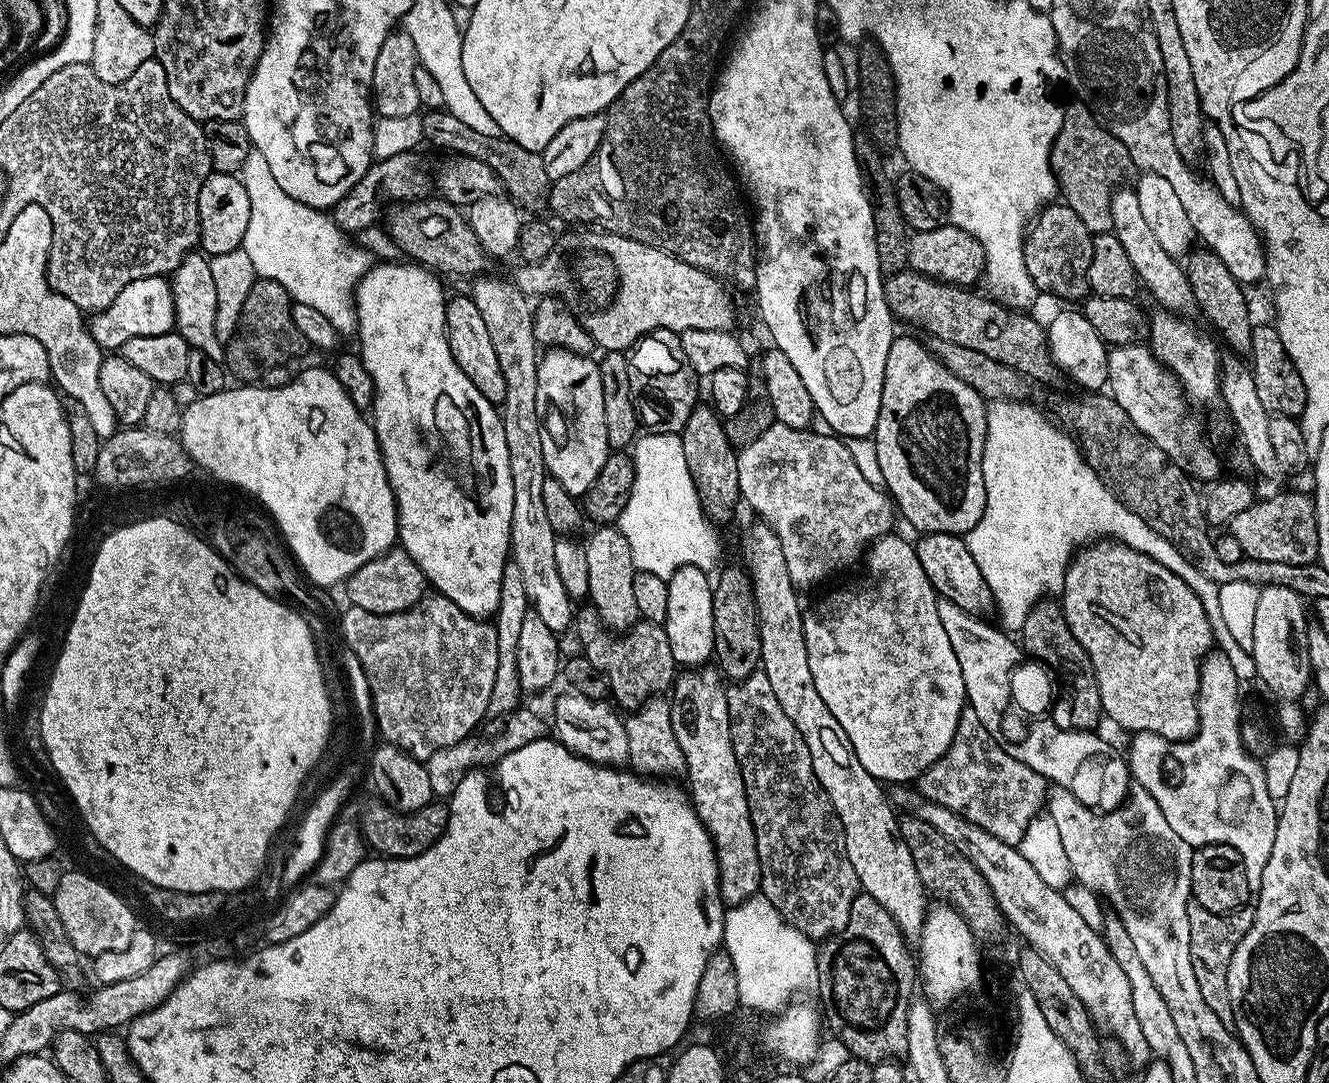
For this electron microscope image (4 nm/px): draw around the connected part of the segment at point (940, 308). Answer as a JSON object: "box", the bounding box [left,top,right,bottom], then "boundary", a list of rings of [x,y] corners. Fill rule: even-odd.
{"box":[884,270,1070,392],"boundary":[[[911,270],[891,273],[885,279],[884,283],[884,297],[887,300],[888,308],[891,310],[893,317],[896,317],[899,321],[900,319],[902,319],[912,324],[916,324],[920,326],[922,329],[926,330],[925,333],[927,335],[938,337],[939,340],[957,343],[958,346],[969,347],[970,350],[981,351],[983,355],[987,355],[989,358],[995,361],[1002,362],[1003,365],[1010,366],[1011,369],[1014,369],[1014,371],[1018,373],[1022,373],[1022,375],[1024,375],[1025,378],[1027,378],[1029,381],[1032,381],[1033,383],[1035,383],[1036,381],[1044,386],[1048,386],[1050,388],[1058,390],[1057,392],[1063,391],[1064,389],[1062,388],[1065,385],[1068,386],[1070,381],[1065,372],[1061,370],[1061,368],[1058,367],[1058,365],[1053,360],[1052,352],[1049,350],[1047,327],[1042,322],[1040,324],[1032,317],[1022,313],[1024,312],[1022,310],[1017,310],[1011,307],[1008,307],[1009,308],[1008,309],[1002,306],[1000,303],[994,300],[990,300],[972,291],[976,290],[964,287],[963,285],[942,283],[938,280],[930,279],[928,276],[924,276],[920,272],[913,272]]]}

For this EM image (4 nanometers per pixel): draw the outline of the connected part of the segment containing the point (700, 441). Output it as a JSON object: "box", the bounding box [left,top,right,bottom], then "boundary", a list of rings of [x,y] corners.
{"box":[678,402,742,526],"boundary":[[[700,402],[690,414],[690,418],[686,418],[686,426],[678,435],[682,442],[682,454],[686,454],[686,466],[690,466],[690,474],[700,495],[700,505],[717,525],[723,526],[735,514],[736,503],[739,505],[742,500],[738,486],[738,462],[736,461],[738,452],[732,447],[730,438],[726,438],[724,420],[717,414],[711,403]]]}

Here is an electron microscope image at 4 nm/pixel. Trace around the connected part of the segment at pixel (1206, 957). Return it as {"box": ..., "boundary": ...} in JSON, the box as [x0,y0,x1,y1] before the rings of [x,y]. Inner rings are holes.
{"box":[1188,902,1256,1024],"boundary":[[[1195,902],[1189,903],[1188,906],[1188,917],[1190,918],[1190,950],[1192,951],[1194,974],[1198,978],[1198,990],[1202,990],[1202,998],[1206,998],[1206,1006],[1210,1006],[1210,1010],[1214,1010],[1214,1014],[1218,1014],[1218,1018],[1223,1024],[1232,1024],[1230,994],[1226,986],[1226,974],[1230,966],[1230,958],[1234,954],[1238,942],[1242,942],[1242,938],[1246,938],[1246,930],[1250,930],[1250,926],[1254,922],[1255,913],[1256,909],[1252,906],[1237,908],[1235,912],[1229,912],[1224,915],[1206,910],[1202,905]]]}

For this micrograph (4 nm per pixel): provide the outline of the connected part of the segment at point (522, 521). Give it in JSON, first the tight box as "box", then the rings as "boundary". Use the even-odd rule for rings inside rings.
{"box":[470,278,574,634],"boundary":[[[476,278],[471,281],[472,289],[470,295],[474,306],[478,306],[478,311],[481,312],[482,318],[486,321],[486,327],[490,333],[490,338],[494,342],[494,351],[498,354],[498,362],[502,366],[502,378],[506,378],[506,398],[502,405],[502,419],[504,422],[504,433],[506,434],[506,454],[510,454],[510,482],[514,482],[514,518],[512,519],[512,547],[510,556],[516,562],[518,568],[522,570],[522,579],[525,582],[526,594],[530,601],[531,607],[534,609],[534,614],[542,618],[542,622],[546,622],[546,626],[550,626],[550,630],[557,634],[563,634],[564,631],[571,629],[574,624],[574,601],[566,594],[566,586],[562,586],[562,577],[558,574],[558,562],[554,562],[554,542],[558,539],[558,533],[550,526],[550,518],[546,518],[546,509],[542,502],[542,482],[546,475],[546,461],[542,454],[542,412],[538,405],[541,403],[540,387],[538,386],[538,366],[540,365],[541,357],[538,355],[538,345],[534,338],[534,322],[532,321],[532,313],[534,304],[529,297],[525,296],[524,291],[516,285],[511,279],[508,280],[480,280],[484,278]]]}

